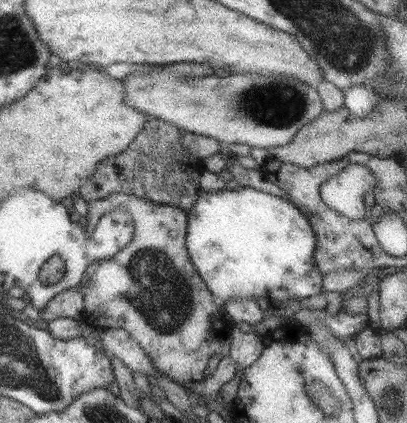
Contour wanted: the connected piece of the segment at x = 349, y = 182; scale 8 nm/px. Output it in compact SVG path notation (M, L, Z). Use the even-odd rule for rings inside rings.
M351 163L320 185L320 197L327 207L340 215L360 220L367 211L363 208L363 194L374 192L375 182L373 173L367 167Z

